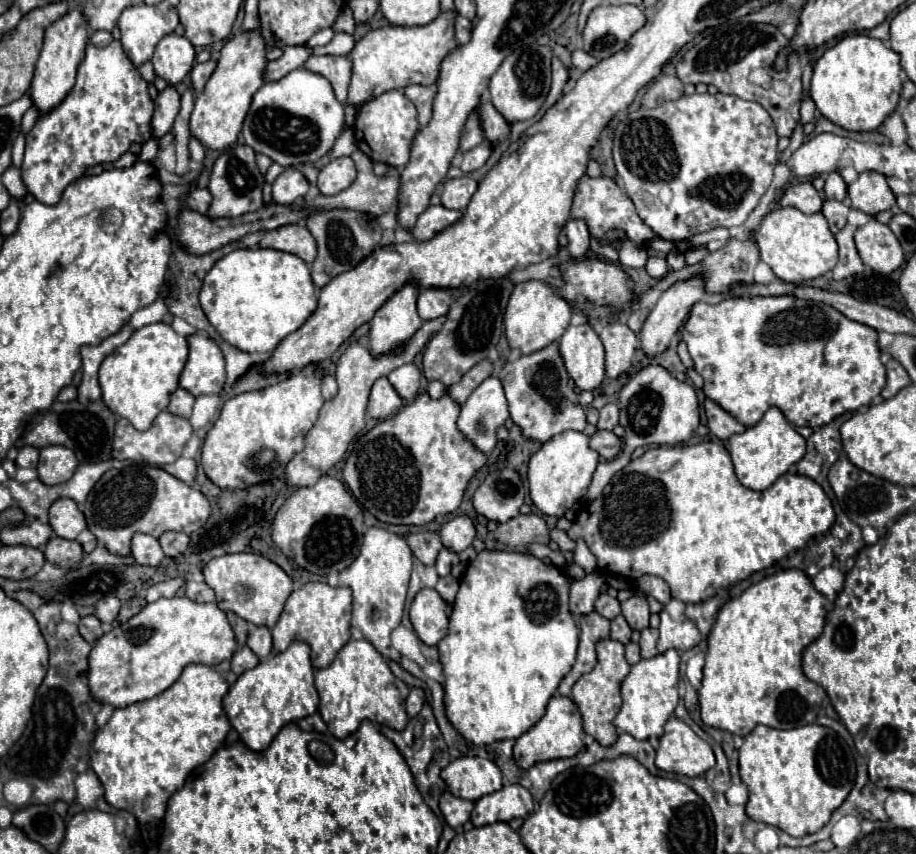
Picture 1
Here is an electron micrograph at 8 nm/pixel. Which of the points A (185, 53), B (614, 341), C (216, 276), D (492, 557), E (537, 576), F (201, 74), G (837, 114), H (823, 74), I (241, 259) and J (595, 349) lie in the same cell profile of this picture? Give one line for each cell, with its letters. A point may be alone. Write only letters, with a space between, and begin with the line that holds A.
A
B
C I
D E
F
G H
J

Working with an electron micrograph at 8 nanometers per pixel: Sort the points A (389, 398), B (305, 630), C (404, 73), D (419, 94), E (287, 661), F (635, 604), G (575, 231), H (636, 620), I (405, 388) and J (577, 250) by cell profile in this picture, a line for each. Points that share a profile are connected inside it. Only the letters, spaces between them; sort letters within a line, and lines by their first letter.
A
B
C
D
E
F H
G J
I

